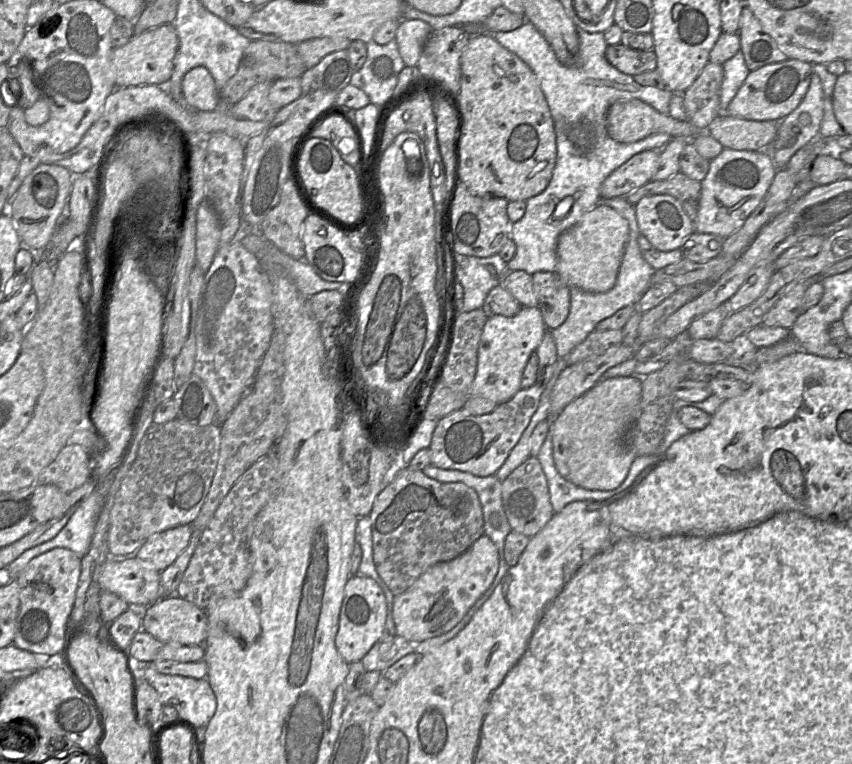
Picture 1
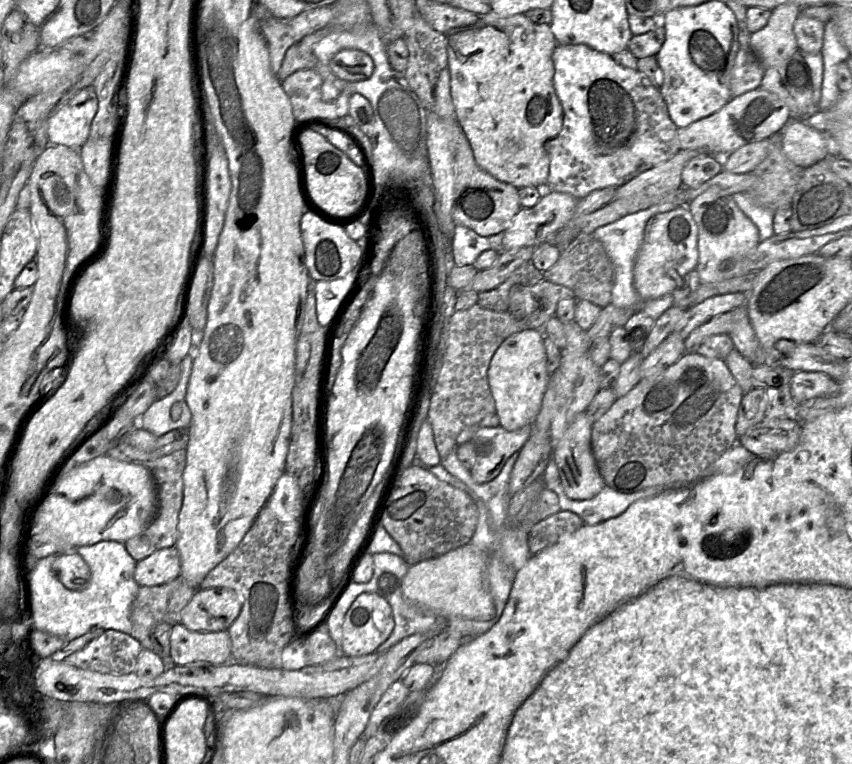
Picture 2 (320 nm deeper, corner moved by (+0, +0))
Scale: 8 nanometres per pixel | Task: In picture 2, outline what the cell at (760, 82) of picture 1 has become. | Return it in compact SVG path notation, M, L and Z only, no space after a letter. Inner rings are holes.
M758 87L732 98L715 113L687 127L678 128L677 136L680 149L706 151L715 155L715 159L721 163L725 156L748 143L780 135L789 119L790 111L786 104L777 95Z

